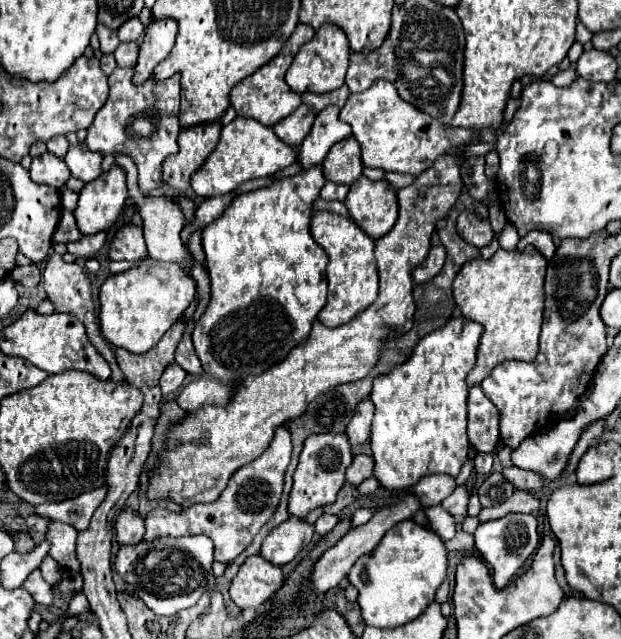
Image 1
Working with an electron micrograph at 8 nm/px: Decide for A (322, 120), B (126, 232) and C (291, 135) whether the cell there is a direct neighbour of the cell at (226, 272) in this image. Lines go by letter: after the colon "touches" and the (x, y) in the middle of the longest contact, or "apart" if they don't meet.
A: touches (311, 167)
B: apart
C: apart

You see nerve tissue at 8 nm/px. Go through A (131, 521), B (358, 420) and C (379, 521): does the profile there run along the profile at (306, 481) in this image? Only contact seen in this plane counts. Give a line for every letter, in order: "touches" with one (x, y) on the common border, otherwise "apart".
A: apart
B: touches (348, 439)
C: apart

